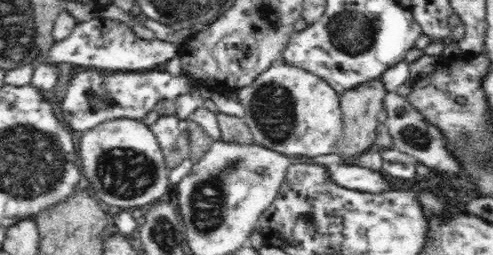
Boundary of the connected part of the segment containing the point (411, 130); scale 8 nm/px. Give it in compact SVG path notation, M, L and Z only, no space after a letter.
M388 92L383 103L387 111L387 120L384 124L392 136L394 149L411 155L432 171L440 171L444 175L456 175L458 177L460 162L456 161L456 158L452 157L452 152L446 148L444 134L440 133L438 127L428 123L426 118L414 109L406 98L400 97L397 92Z

